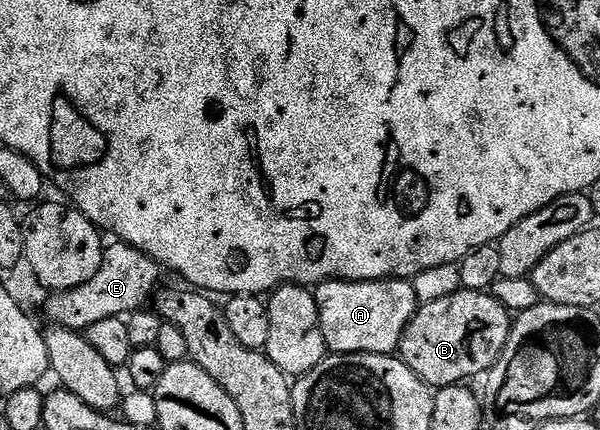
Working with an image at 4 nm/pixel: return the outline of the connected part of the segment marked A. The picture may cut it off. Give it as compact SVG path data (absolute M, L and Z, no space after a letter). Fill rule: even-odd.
M387 279L384 281L323 281L321 285L313 290L316 299L316 307L318 308L318 326L322 328L322 334L326 340L326 347L330 353L381 353L390 355L395 352L402 344L402 333L410 326L410 321L418 312L420 304L413 284L406 279Z

